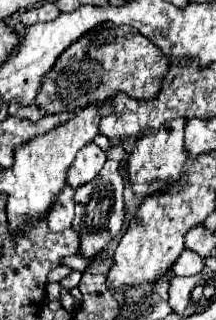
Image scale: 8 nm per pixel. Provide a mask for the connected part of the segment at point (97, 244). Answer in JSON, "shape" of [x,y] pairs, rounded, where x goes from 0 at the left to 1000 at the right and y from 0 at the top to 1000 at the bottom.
{"shape":[[[523,453],[495,472],[495,509],[468,528],[468,541],[412,572],[347,597],[347,684],[338,684],[338,722],[366,734],[366,784],[356,797],[384,809],[431,816],[449,797],[468,797],[495,766],[523,753],[523,741],[560,722],[579,653],[569,653],[569,553],[551,534],[551,509],[579,491],[569,453]]]}

